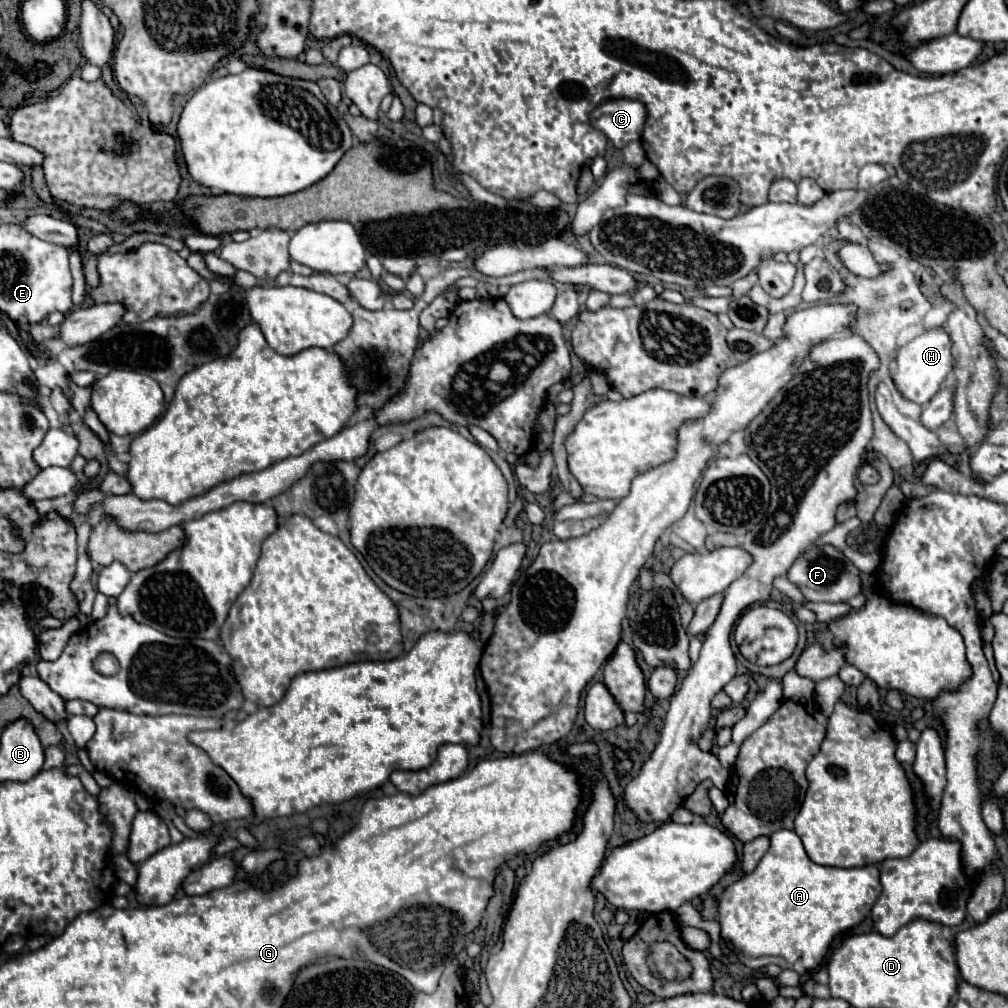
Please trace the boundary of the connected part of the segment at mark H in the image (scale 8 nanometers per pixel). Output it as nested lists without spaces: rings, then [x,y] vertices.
[[[928,329],[922,335],[918,335],[916,339],[912,339],[910,343],[906,343],[904,347],[900,347],[896,353],[896,361],[898,361],[898,369],[892,375],[896,389],[908,401],[924,405],[938,393],[942,381],[952,371],[952,363],[954,363],[952,341],[950,341],[948,333],[944,333],[940,329]]]

